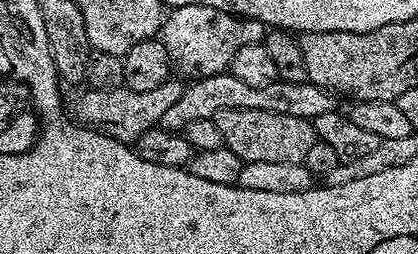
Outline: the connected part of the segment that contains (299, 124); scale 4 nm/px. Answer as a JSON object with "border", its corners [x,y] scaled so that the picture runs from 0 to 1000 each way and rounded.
{"border":[[[536,429],[512,453],[510,476],[517,508],[526,508],[526,539],[538,579],[555,587],[555,602],[565,602],[565,618],[574,618],[581,642],[600,642],[603,634],[727,642],[737,587],[746,583],[756,551],[751,492],[744,472],[689,461],[689,445],[660,445],[632,429]]]}

